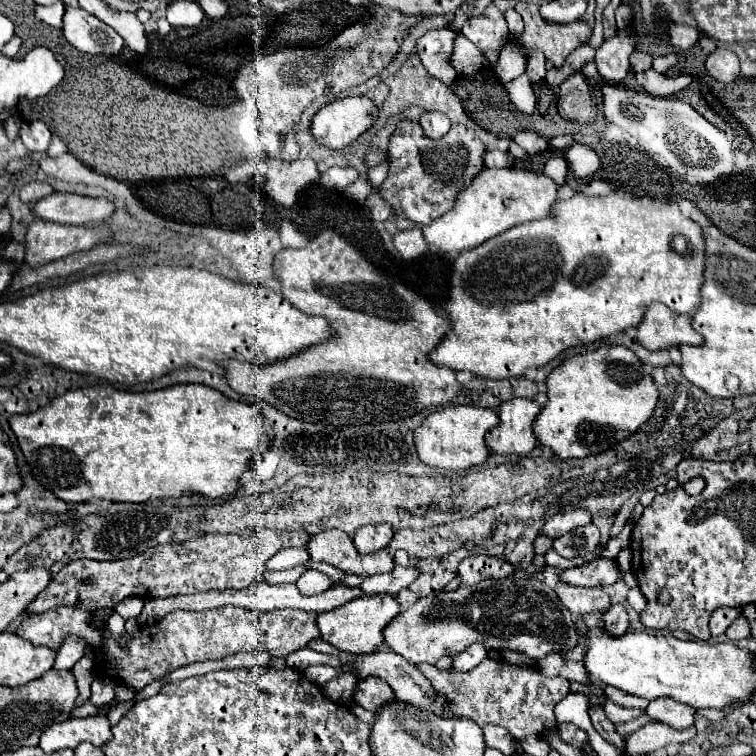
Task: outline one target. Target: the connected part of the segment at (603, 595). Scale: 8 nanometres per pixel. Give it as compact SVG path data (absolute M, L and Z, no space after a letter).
M559 582L553 590L555 590L557 598L575 616L593 614L593 612L607 612L611 606L611 600L603 588L583 590L583 588L575 588L575 586L567 586L567 584Z

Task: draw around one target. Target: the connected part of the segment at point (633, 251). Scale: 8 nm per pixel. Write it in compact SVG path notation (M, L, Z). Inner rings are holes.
M615 190L611 194L607 194L607 196L585 196L585 194L577 192L575 196L571 196L567 200L555 202L553 210L555 210L555 216L519 224L519 226L515 226L515 228L511 228L511 230L507 230L507 232L487 240L485 244L481 244L481 246L477 246L473 250L459 252L459 256L451 262L449 294L447 294L447 302L443 306L447 318L451 322L451 330L435 346L435 350L431 350L427 354L431 364L445 366L445 368L451 368L455 372L463 372L465 370L465 372L471 372L471 374L475 374L479 378L485 378L485 380L517 378L517 376L521 376L529 368L539 368L539 366L551 362L557 354L561 354L563 350L567 350L571 346L581 346L581 344L595 342L599 338L607 338L607 336L619 334L619 332L623 332L629 326L635 328L641 322L643 312L647 310L647 304L651 304L653 300L671 306L671 310L675 310L677 314L693 314L697 310L697 306L699 306L699 286L703 284L705 242L703 242L701 226L697 226L697 222L693 222L691 218L685 218L677 204L657 202L657 200L649 198L649 196L636 198L636 196L631 196L627 192Z

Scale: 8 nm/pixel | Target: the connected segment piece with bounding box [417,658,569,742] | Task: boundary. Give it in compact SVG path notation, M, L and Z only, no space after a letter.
M487 658L477 668L467 672L457 670L439 670L431 664L417 664L419 672L431 682L433 694L441 694L447 700L443 718L467 718L473 720L479 728L489 724L503 726L515 740L525 740L527 736L543 736L547 730L557 728L555 706L569 694L567 678L549 678L537 668L515 666L505 660Z

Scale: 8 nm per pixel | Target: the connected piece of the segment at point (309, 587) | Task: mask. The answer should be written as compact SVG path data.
M307 570L307 572L301 574L301 578L299 578L295 584L297 584L297 588L299 588L301 594L313 596L313 594L321 594L321 592L329 590L333 582L331 582L325 574L321 574L321 572Z

